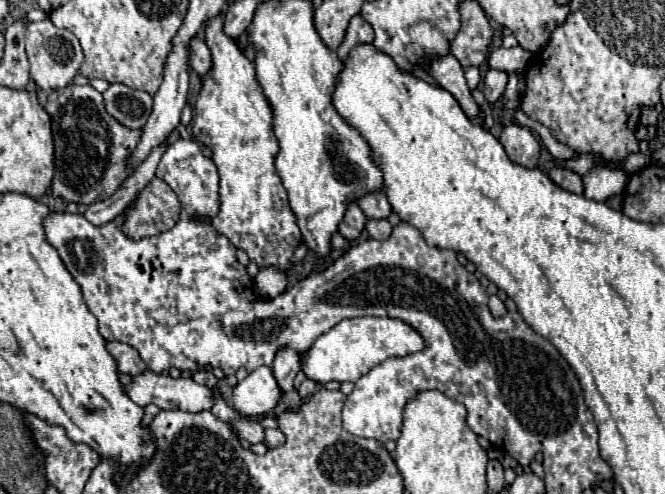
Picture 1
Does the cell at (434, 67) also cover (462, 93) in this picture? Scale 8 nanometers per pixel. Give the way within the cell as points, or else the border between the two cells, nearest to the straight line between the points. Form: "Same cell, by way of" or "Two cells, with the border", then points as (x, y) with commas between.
Same cell, by way of (442, 79)

